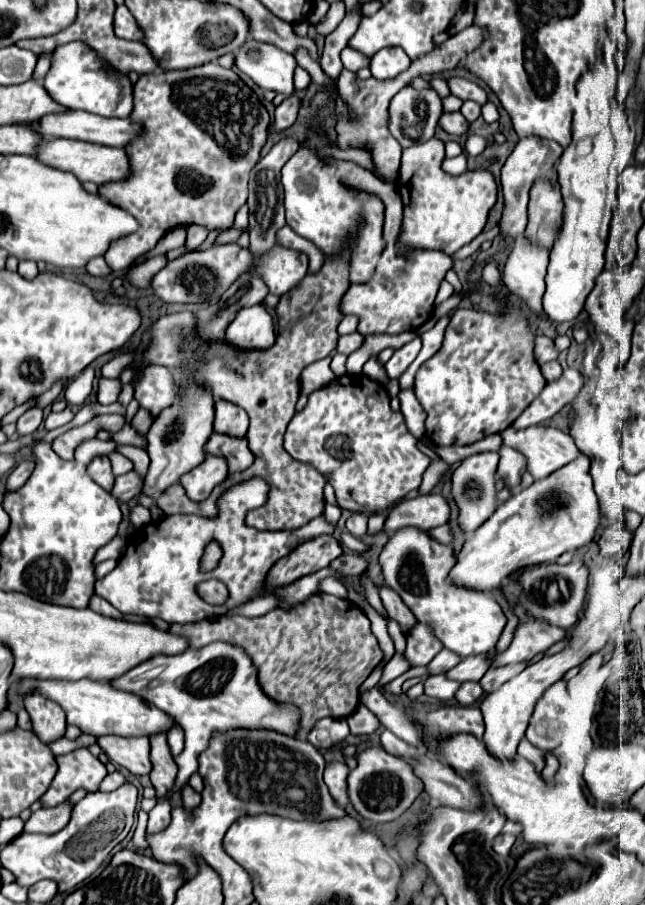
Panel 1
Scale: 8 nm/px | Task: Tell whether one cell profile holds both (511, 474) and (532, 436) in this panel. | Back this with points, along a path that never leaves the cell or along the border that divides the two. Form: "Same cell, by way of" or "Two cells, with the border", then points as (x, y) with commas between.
Two cells, with the border (503, 444), (507, 444), (512, 448), (516, 448), (516, 450), (519, 450), (520, 452), (522, 452), (522, 454), (526, 455), (527, 471)

